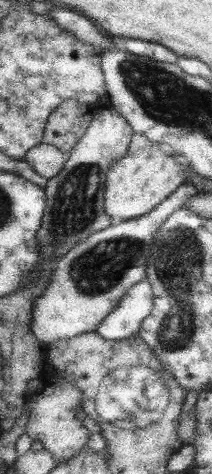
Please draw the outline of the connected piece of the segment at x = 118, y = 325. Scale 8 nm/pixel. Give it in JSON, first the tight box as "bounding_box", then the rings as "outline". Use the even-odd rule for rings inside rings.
{"bounding_box":[98,280,156,341],"outline":[[[145,280],[134,286],[123,298],[120,308],[108,317],[98,331],[107,340],[123,341],[140,334],[156,308],[156,293],[151,281]]]}

